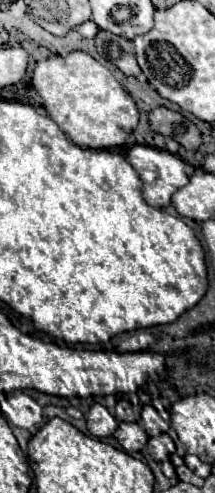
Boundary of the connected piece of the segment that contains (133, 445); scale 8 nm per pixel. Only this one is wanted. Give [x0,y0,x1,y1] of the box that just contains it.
[114,422,148,452]

